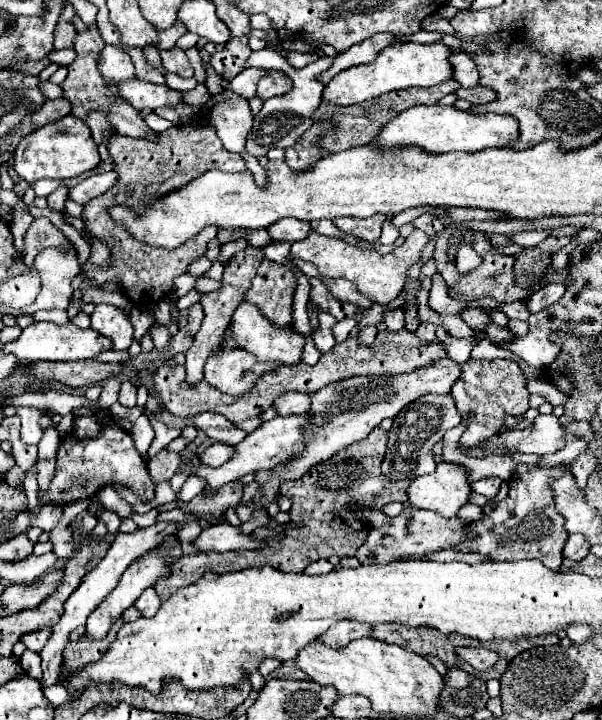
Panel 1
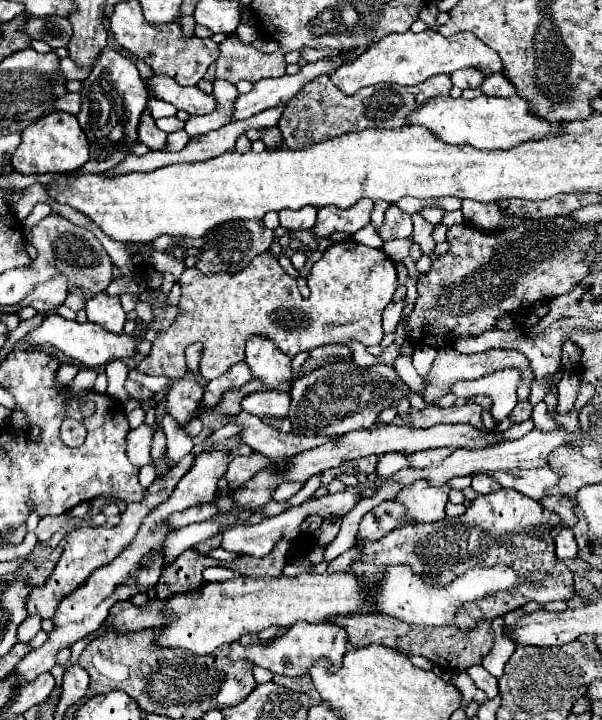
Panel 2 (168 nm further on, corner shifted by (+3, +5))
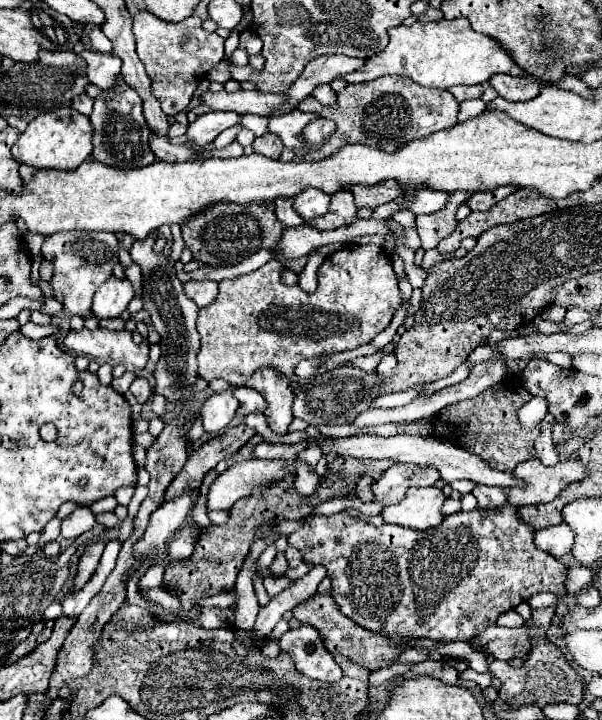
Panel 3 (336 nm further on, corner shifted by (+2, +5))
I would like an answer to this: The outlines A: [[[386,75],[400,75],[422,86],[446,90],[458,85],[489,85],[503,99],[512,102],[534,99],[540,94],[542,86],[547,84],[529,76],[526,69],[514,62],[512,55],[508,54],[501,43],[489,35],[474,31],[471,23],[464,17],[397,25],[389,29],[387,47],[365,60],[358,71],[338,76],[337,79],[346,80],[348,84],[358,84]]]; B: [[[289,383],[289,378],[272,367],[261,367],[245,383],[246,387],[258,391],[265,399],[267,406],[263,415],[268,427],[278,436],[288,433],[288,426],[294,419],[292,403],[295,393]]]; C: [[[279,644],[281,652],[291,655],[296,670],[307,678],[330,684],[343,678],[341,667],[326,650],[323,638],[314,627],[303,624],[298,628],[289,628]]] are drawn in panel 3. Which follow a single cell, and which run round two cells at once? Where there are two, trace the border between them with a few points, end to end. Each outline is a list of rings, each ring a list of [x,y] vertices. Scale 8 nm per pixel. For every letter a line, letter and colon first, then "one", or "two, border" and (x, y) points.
A: two, border (528, 76), (497, 73), (487, 82), (488, 84)
B: one
C: one

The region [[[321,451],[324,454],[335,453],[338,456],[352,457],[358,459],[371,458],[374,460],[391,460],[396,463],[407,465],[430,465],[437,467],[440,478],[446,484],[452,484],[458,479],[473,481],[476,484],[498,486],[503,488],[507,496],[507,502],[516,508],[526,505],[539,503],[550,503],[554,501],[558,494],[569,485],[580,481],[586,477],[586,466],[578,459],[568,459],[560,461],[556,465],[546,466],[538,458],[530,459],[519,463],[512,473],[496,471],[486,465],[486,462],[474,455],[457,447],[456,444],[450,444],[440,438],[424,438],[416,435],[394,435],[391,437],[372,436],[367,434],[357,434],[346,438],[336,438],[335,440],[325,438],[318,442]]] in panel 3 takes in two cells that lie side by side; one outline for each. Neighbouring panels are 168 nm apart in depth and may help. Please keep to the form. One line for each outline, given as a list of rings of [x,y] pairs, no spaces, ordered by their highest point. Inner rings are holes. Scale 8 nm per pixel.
[[[357,434],[346,438],[336,438],[335,440],[325,438],[323,441],[318,442],[321,451],[324,454],[335,453],[338,456],[352,457],[358,459],[371,458],[374,460],[391,460],[396,463],[407,465],[430,465],[437,467],[440,478],[446,484],[452,484],[453,481],[458,479],[473,481],[476,484],[498,486],[505,488],[515,486],[516,484],[523,484],[519,479],[514,478],[513,473],[505,473],[496,471],[492,467],[486,465],[486,462],[474,455],[457,447],[456,444],[450,444],[440,438],[424,438],[416,435],[394,435],[391,437],[372,436],[367,434]]]
[[[538,458],[519,463],[512,471],[523,484],[503,488],[507,502],[516,508],[539,503],[550,503],[569,485],[586,477],[586,466],[578,459],[560,461],[546,466]]]

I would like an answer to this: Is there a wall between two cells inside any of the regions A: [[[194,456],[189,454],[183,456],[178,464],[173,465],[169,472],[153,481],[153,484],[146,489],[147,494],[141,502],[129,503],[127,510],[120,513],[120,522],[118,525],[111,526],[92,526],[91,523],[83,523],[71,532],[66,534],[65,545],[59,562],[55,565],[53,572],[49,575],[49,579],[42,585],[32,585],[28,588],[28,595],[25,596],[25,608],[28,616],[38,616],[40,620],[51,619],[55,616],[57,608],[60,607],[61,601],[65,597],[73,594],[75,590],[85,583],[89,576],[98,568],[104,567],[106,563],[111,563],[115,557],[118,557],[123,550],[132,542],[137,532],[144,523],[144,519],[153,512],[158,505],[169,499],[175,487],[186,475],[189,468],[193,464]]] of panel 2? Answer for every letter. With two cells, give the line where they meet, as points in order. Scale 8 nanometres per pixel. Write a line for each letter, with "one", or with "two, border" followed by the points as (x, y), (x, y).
A: one

